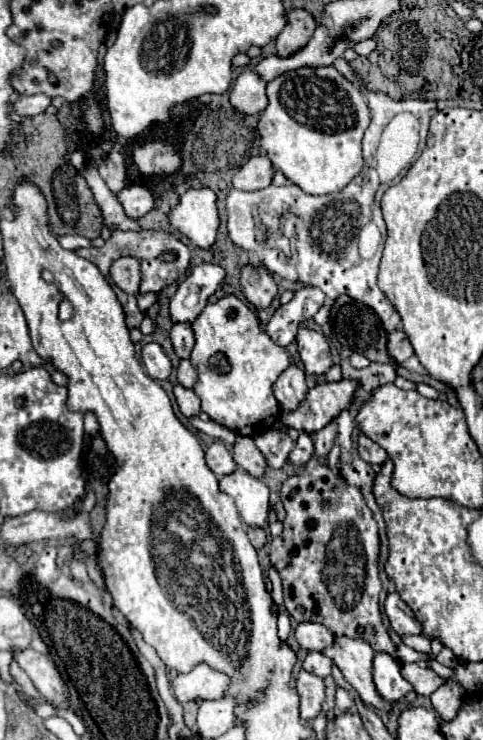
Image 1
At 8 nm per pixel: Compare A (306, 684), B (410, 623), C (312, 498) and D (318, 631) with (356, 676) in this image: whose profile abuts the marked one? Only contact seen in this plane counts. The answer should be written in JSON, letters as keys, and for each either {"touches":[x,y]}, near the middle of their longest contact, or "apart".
{"A":"apart","B":"apart","C":{"touches":[358,639]},"D":{"touches":[331,645]}}

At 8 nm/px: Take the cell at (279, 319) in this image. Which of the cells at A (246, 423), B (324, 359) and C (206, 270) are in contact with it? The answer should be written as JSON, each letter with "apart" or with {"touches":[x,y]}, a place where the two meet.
{"A":{"touches":[273,339]},"B":{"touches":[297,332]},"C":"apart"}

